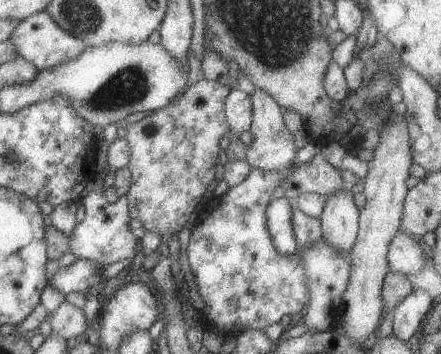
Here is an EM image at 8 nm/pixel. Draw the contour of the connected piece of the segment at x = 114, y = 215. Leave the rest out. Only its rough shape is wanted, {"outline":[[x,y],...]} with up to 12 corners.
{"outline":[[102,178],[83,190],[84,219],[68,252],[102,267],[133,259],[125,197],[109,204]]}

